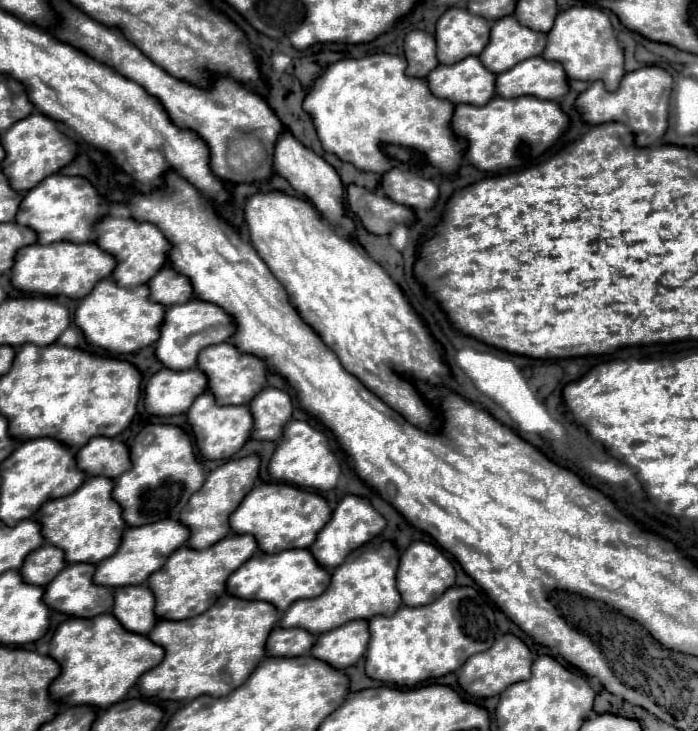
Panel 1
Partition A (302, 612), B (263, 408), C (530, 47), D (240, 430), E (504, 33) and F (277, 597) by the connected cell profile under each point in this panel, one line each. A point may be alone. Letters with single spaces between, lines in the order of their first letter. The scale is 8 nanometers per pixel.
A
B
C E
D
F

